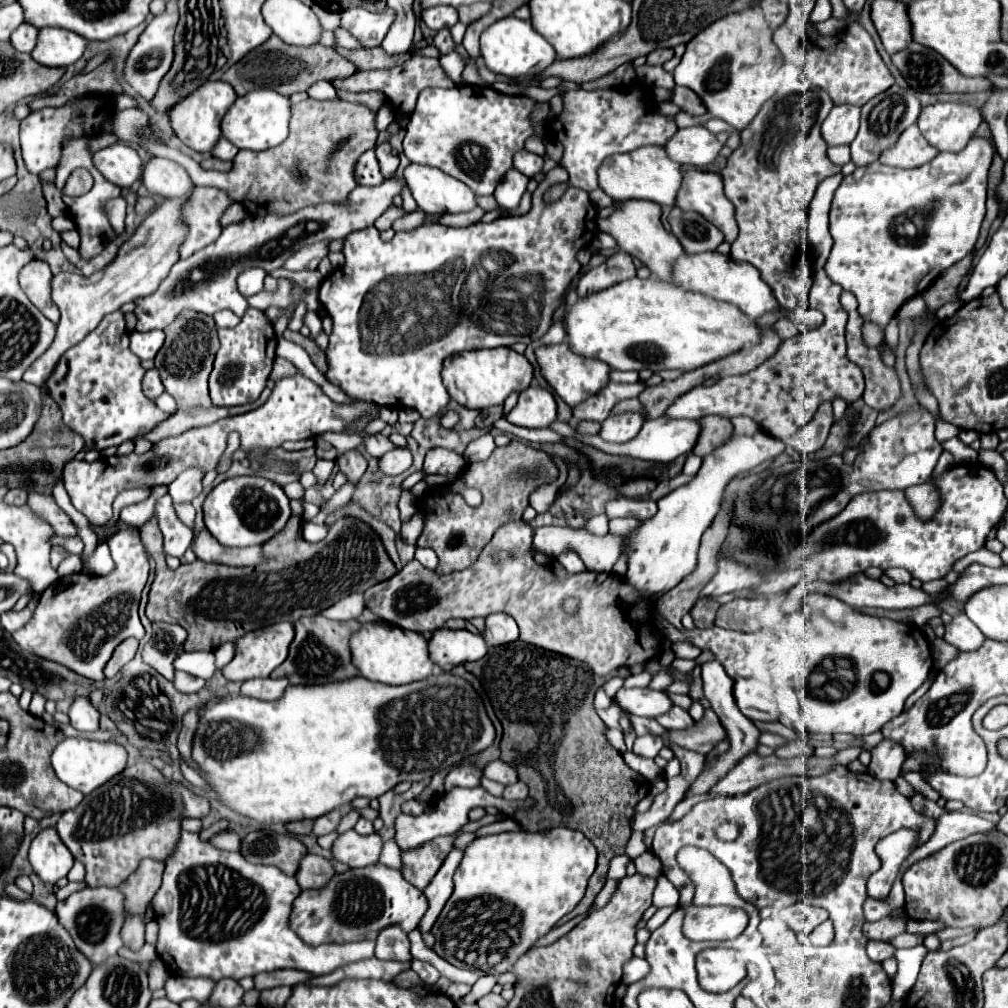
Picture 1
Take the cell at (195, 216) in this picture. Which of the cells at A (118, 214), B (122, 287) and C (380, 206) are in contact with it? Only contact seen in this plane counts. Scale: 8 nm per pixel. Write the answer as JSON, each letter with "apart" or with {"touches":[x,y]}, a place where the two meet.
{"A":"apart","B":{"touches":[182,225]},"C":{"touches":[203,247]}}

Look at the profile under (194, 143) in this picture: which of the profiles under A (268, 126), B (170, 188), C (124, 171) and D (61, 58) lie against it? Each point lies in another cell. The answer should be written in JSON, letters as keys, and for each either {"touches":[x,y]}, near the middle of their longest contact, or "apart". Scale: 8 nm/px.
{"A":{"touches":[225,115]},"B":"apart","C":"apart","D":"apart"}

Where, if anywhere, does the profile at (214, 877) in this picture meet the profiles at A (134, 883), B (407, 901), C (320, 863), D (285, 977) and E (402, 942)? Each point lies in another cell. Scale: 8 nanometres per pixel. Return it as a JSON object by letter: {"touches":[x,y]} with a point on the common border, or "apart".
{"A":{"touches":[160,882]},"B":{"touches":[324,942]},"C":{"touches":[297,882]},"D":{"touches":[285,968]},"E":{"touches":[374,949]}}

